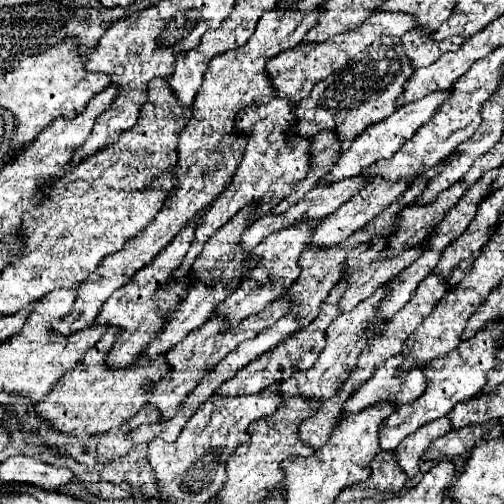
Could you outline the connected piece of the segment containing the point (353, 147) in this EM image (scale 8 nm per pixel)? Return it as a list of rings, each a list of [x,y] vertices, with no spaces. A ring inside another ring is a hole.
[[[453,88],[431,92],[431,94],[427,94],[421,100],[415,100],[415,102],[399,106],[397,112],[393,112],[389,118],[385,118],[385,120],[377,122],[377,124],[371,124],[369,128],[365,128],[365,132],[361,132],[353,140],[343,140],[343,144],[341,144],[341,158],[339,158],[337,166],[333,168],[333,172],[329,172],[329,176],[323,176],[321,184],[333,182],[333,180],[343,180],[343,178],[349,178],[349,176],[357,176],[365,168],[373,166],[377,160],[393,156],[401,148],[401,144],[405,144],[405,140],[409,140],[409,136],[413,136],[413,132],[417,132],[417,128],[421,128],[421,124],[431,120],[431,116],[437,112],[437,108],[449,96],[453,96]]]

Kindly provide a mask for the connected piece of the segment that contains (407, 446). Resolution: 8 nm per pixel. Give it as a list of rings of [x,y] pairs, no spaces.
[[[443,416],[441,420],[433,420],[425,426],[421,426],[415,434],[407,436],[399,446],[397,446],[397,458],[401,468],[413,478],[419,472],[419,464],[421,464],[421,456],[423,452],[429,448],[431,440],[443,436],[445,432],[451,430],[451,420],[447,416]]]

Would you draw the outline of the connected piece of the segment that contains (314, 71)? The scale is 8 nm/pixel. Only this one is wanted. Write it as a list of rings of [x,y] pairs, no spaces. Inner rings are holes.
[[[377,12],[371,18],[367,18],[363,26],[355,30],[345,30],[341,34],[335,34],[325,42],[297,44],[295,48],[281,52],[281,56],[269,60],[269,72],[273,74],[273,86],[277,88],[277,96],[287,96],[293,100],[293,104],[297,104],[311,92],[311,88],[319,80],[325,80],[335,70],[343,68],[357,52],[367,48],[373,40],[377,40],[379,36],[403,36],[407,30],[415,28],[415,24],[417,24],[415,16],[409,16],[405,12]]]

